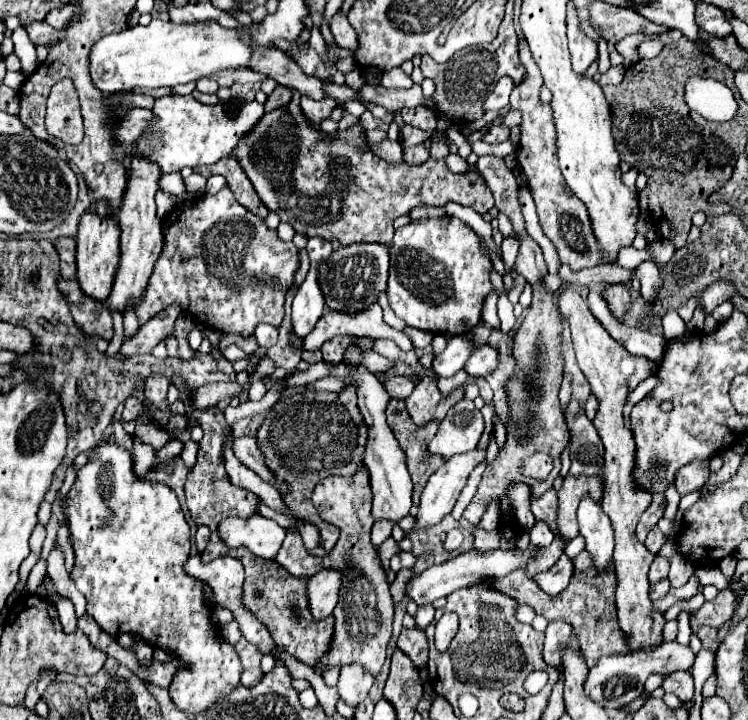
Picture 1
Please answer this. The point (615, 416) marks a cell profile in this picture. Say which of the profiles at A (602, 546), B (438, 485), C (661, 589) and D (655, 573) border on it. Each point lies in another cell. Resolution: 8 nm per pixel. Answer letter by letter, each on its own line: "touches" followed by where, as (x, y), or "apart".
A: touches (611, 527)
B: apart
C: touches (648, 593)
D: touches (648, 571)

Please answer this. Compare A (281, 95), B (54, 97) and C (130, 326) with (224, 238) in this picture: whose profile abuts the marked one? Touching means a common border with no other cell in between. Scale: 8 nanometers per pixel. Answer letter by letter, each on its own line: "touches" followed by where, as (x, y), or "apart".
A: apart
B: apart
C: touches (136, 314)

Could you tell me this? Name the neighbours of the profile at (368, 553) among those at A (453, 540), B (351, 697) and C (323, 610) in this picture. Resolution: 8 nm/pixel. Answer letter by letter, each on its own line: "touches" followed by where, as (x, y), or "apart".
A: apart
B: touches (360, 667)
C: touches (341, 585)

